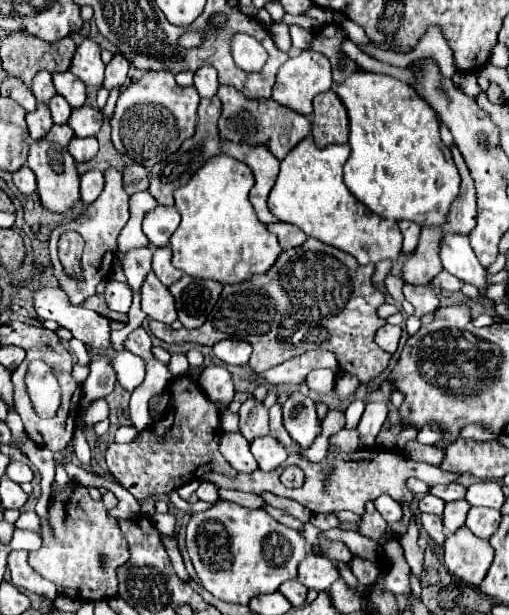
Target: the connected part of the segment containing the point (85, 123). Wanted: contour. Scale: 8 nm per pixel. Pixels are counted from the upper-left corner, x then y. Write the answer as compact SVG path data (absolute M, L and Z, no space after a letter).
M83 105L83 107L71 111L67 125L73 129L73 133L77 137L93 137L93 135L97 135L101 121L103 121L103 113L99 109Z

